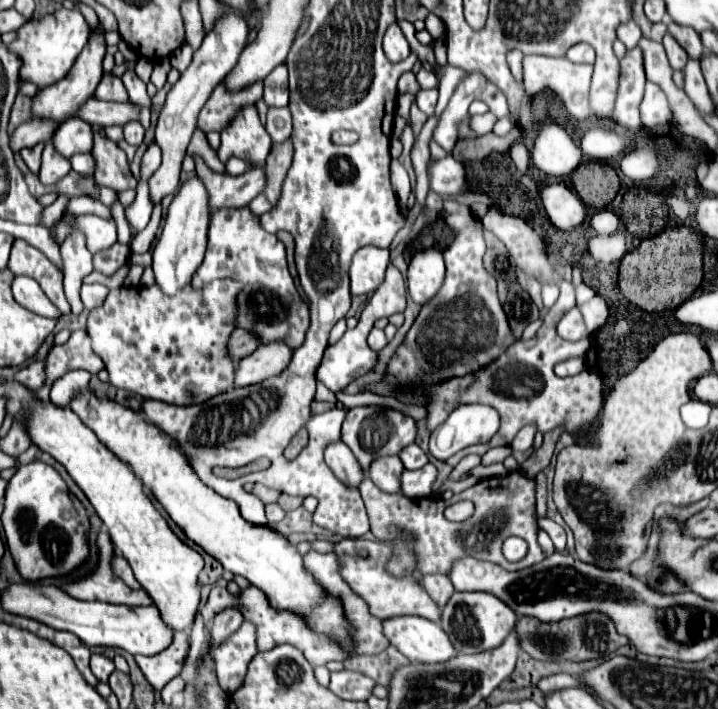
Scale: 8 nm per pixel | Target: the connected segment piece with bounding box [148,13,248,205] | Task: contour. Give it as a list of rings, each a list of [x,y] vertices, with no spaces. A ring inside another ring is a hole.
[[[224,15],[214,29],[204,37],[200,49],[194,53],[192,63],[184,73],[180,73],[180,79],[172,85],[172,89],[166,95],[166,109],[162,107],[158,125],[156,125],[156,143],[162,147],[162,165],[160,169],[148,179],[150,185],[150,199],[152,205],[158,205],[168,193],[178,189],[180,183],[180,165],[186,155],[186,147],[190,143],[190,137],[196,129],[196,115],[200,113],[200,107],[208,101],[214,87],[232,71],[232,67],[238,63],[238,57],[242,49],[246,47],[248,39],[248,25],[238,15]]]

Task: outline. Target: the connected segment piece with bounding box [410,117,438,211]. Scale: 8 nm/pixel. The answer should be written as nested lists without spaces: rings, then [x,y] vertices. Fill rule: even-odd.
[[[430,117],[424,123],[424,127],[418,133],[418,137],[414,141],[414,147],[410,151],[412,167],[414,167],[414,173],[416,173],[416,201],[418,201],[422,211],[428,211],[428,207],[426,207],[426,193],[428,193],[428,185],[430,185],[430,177],[428,177],[428,159],[430,159],[428,143],[430,143],[430,137],[432,137],[432,131],[434,131],[436,123],[438,123],[438,117]]]

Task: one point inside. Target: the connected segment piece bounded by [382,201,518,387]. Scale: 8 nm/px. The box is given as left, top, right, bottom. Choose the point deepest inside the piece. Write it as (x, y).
(463, 328)

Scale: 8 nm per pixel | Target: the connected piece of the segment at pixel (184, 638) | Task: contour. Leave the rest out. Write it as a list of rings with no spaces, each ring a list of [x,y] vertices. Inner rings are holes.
[[[176,631],[172,645],[152,657],[136,655],[136,663],[140,665],[146,679],[152,683],[152,687],[162,689],[170,679],[178,677],[182,673],[182,667],[186,663],[190,649],[190,639],[186,631]]]

